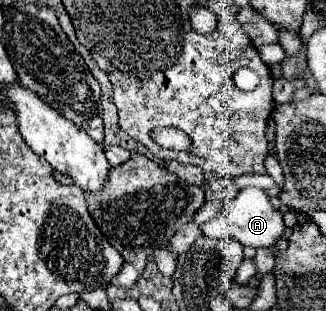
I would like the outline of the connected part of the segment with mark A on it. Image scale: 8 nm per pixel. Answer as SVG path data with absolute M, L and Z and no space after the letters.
M243 188L233 202L229 202L211 222L205 222L201 226L203 236L207 238L235 238L243 246L253 246L253 248L271 248L277 246L277 240L285 232L283 224L283 214L271 206L269 196L259 190L259 188Z

